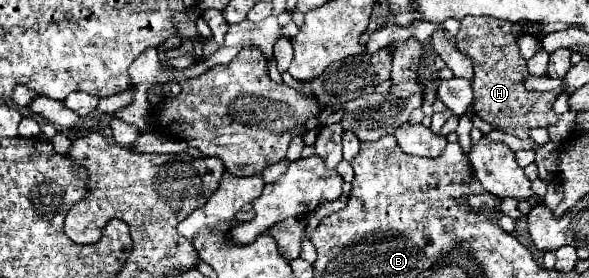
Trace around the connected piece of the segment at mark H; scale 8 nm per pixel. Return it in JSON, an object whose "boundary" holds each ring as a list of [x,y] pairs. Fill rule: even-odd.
{"boundary":[[[467,16],[461,20],[457,32],[457,48],[463,54],[469,54],[475,66],[473,86],[473,108],[481,120],[491,124],[495,130],[513,132],[517,138],[529,138],[529,130],[537,126],[553,126],[559,122],[559,116],[553,112],[555,94],[551,92],[533,92],[527,90],[523,80],[529,76],[527,62],[519,54],[517,38],[527,34],[527,28],[535,26],[533,22],[505,22],[491,16]]]}

